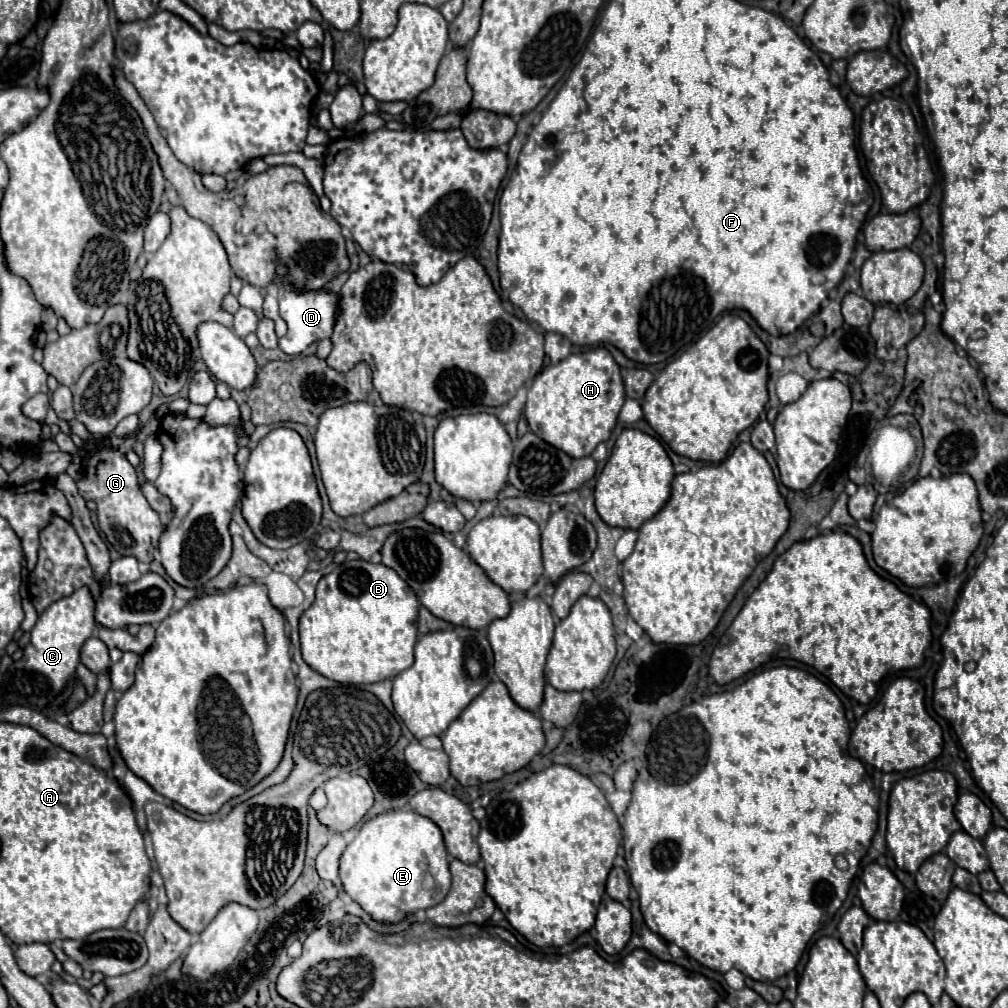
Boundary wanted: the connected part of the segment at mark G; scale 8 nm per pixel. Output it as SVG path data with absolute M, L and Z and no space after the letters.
M152 418L148 424L142 426L142 432L138 436L126 438L126 442L116 450L100 448L92 454L86 456L84 460L84 476L78 480L78 490L86 500L96 500L98 508L98 522L100 530L106 534L108 542L122 554L122 556L136 556L140 562L150 564L154 562L154 554L158 550L158 540L164 534L166 526L162 524L160 516L156 510L150 508L148 500L144 498L138 482L136 482L136 472L134 468L122 458L124 452L132 450L136 442L144 442L150 434L158 430L156 418Z

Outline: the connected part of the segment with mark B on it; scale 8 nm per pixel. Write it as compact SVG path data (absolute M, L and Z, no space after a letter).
M346 560L316 586L316 600L300 616L304 662L340 684L374 684L412 666L420 602L412 588L384 564Z

